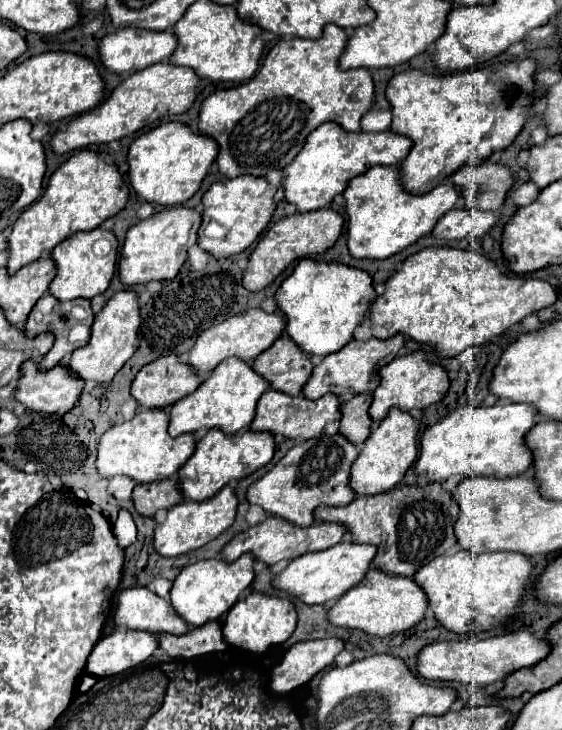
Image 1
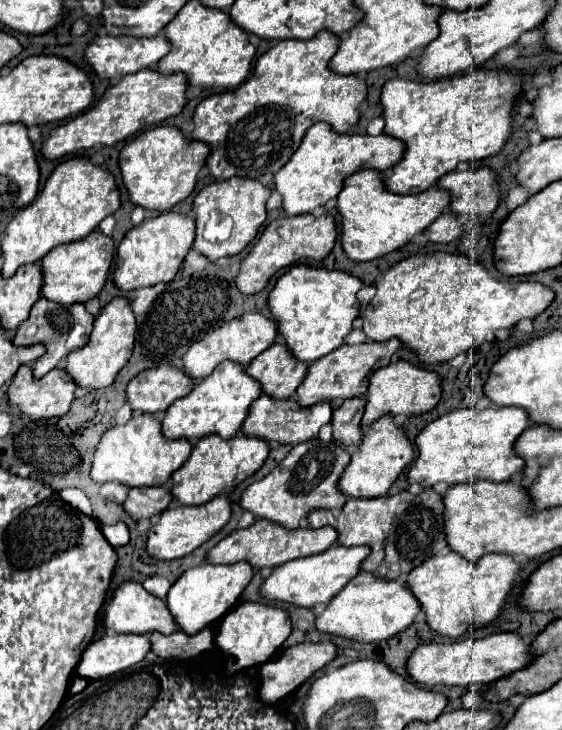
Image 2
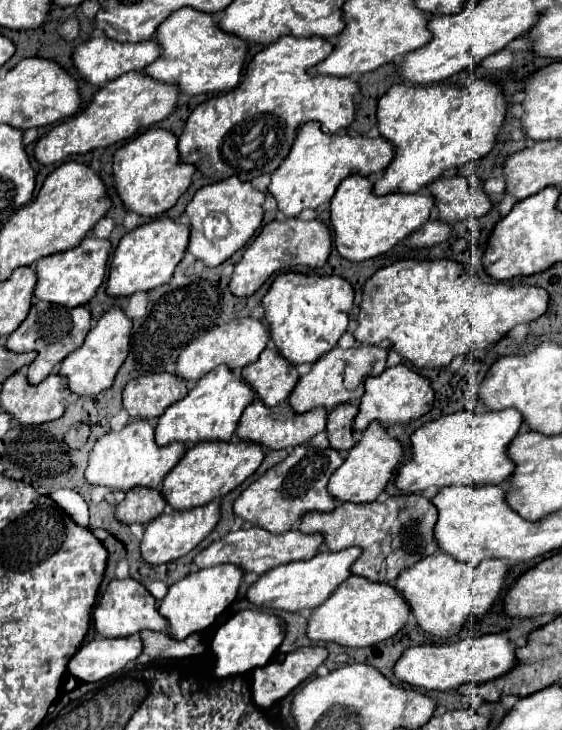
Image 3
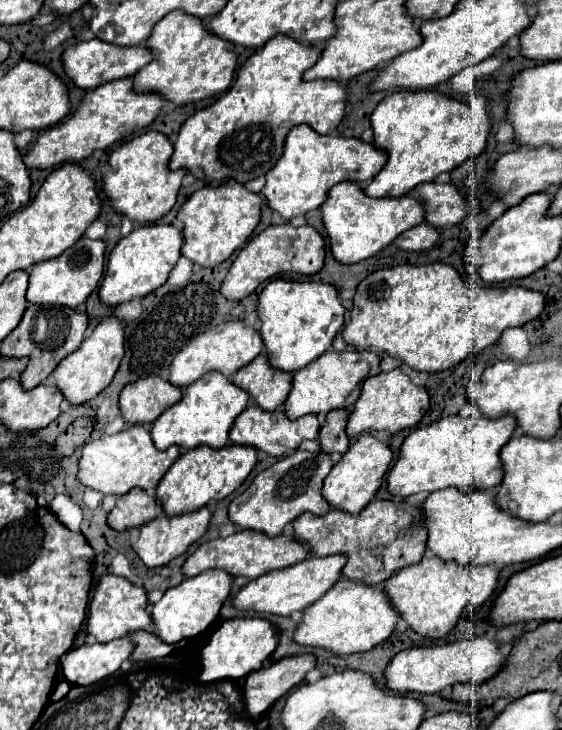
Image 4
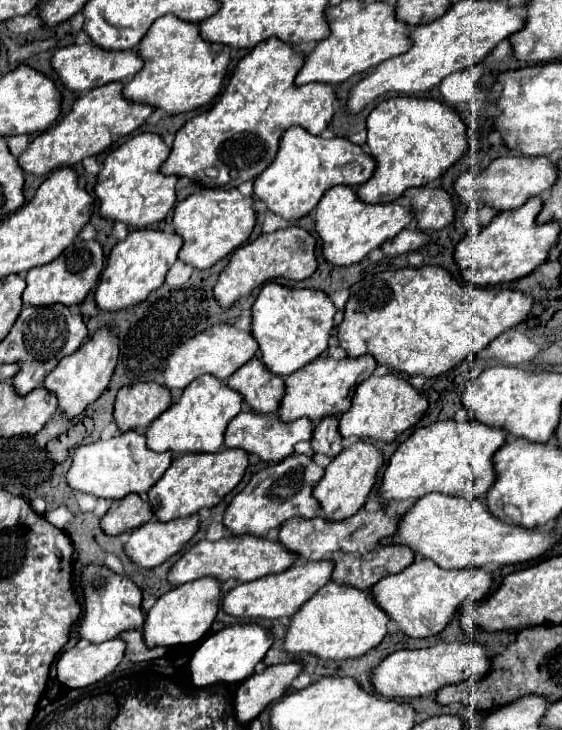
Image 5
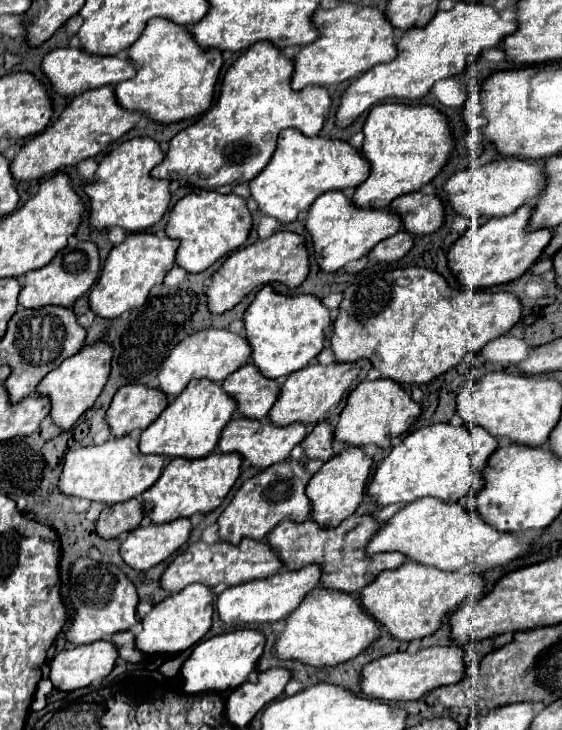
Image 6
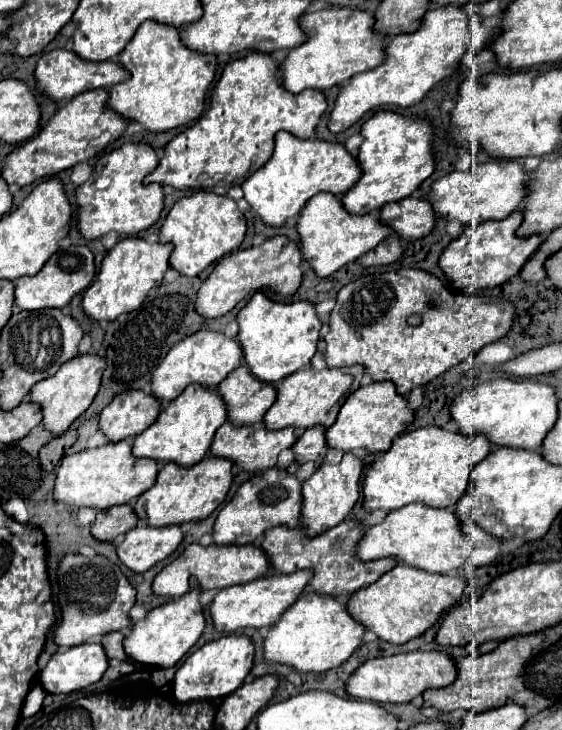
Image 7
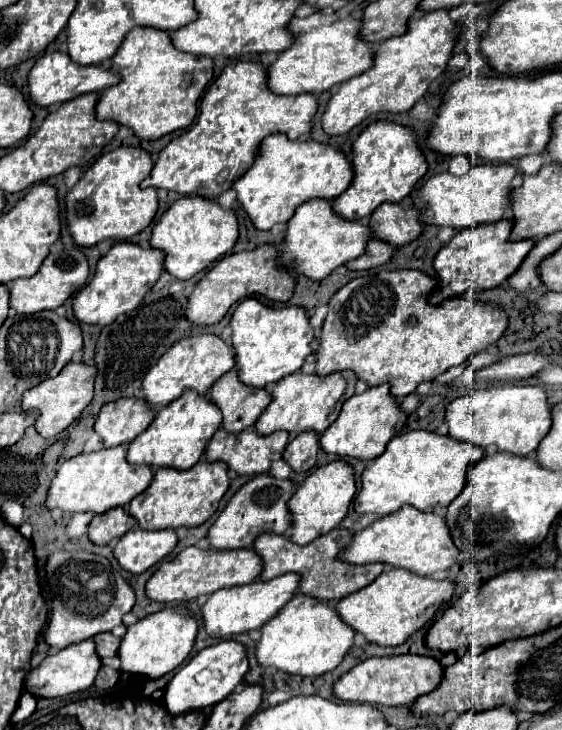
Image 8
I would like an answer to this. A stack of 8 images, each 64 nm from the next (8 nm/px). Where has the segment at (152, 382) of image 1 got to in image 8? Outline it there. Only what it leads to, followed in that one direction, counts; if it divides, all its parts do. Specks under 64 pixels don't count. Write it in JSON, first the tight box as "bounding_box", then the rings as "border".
{"bounding_box":[94,400,154,448],"border":[[[116,400],[114,404],[106,404],[106,408],[102,408],[94,422],[94,432],[100,436],[104,448],[112,448],[130,444],[150,426],[152,420],[154,412],[150,412],[142,400]]]}

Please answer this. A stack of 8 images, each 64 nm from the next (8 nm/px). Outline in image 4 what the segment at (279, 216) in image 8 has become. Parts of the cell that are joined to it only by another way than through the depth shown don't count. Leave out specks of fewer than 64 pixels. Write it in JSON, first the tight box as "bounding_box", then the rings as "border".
{"bounding_box":[260,124,386,220],"border":[[[306,124],[294,126],[286,136],[280,160],[274,164],[274,168],[270,168],[270,172],[266,172],[266,184],[260,190],[260,196],[264,196],[268,206],[276,210],[284,220],[292,220],[294,216],[302,216],[318,208],[326,198],[328,188],[334,184],[344,180],[358,184],[372,180],[384,162],[386,156],[382,156],[382,152],[376,152],[372,144],[366,144],[358,138],[322,136],[312,128],[306,128]]]}

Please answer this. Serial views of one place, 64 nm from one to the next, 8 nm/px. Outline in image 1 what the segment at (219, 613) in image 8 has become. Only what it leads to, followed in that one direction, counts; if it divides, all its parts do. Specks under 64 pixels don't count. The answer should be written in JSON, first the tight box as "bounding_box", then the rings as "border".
{"bounding_box":[272,542,374,604],"border":[[[340,542],[328,550],[294,558],[280,574],[272,578],[272,588],[288,594],[290,598],[302,600],[304,604],[328,604],[338,596],[342,596],[342,592],[346,592],[350,584],[358,584],[358,580],[362,580],[362,574],[370,570],[372,558],[374,558],[374,546]]]}

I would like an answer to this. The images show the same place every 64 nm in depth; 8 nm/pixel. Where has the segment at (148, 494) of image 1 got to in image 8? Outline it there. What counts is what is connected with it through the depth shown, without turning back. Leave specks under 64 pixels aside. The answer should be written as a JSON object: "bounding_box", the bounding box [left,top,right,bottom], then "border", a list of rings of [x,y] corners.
{"bounding_box":[88,508,136,544],"border":[[[112,508],[110,512],[104,512],[102,516],[94,516],[88,526],[88,538],[94,544],[108,544],[114,538],[124,536],[128,530],[132,530],[136,524],[130,518],[130,514],[124,508]]]}

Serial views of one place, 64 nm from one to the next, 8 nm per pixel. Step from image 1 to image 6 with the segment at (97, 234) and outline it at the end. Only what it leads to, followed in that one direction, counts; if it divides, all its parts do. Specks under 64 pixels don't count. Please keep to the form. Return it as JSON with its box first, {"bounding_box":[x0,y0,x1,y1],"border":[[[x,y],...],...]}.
{"bounding_box":[18,242,100,308],"border":[[[76,242],[62,248],[50,264],[40,270],[28,272],[22,282],[22,290],[18,296],[18,304],[22,308],[42,308],[42,306],[66,306],[70,308],[82,294],[86,294],[92,284],[96,282],[100,272],[100,258],[98,248],[92,242]]]}

